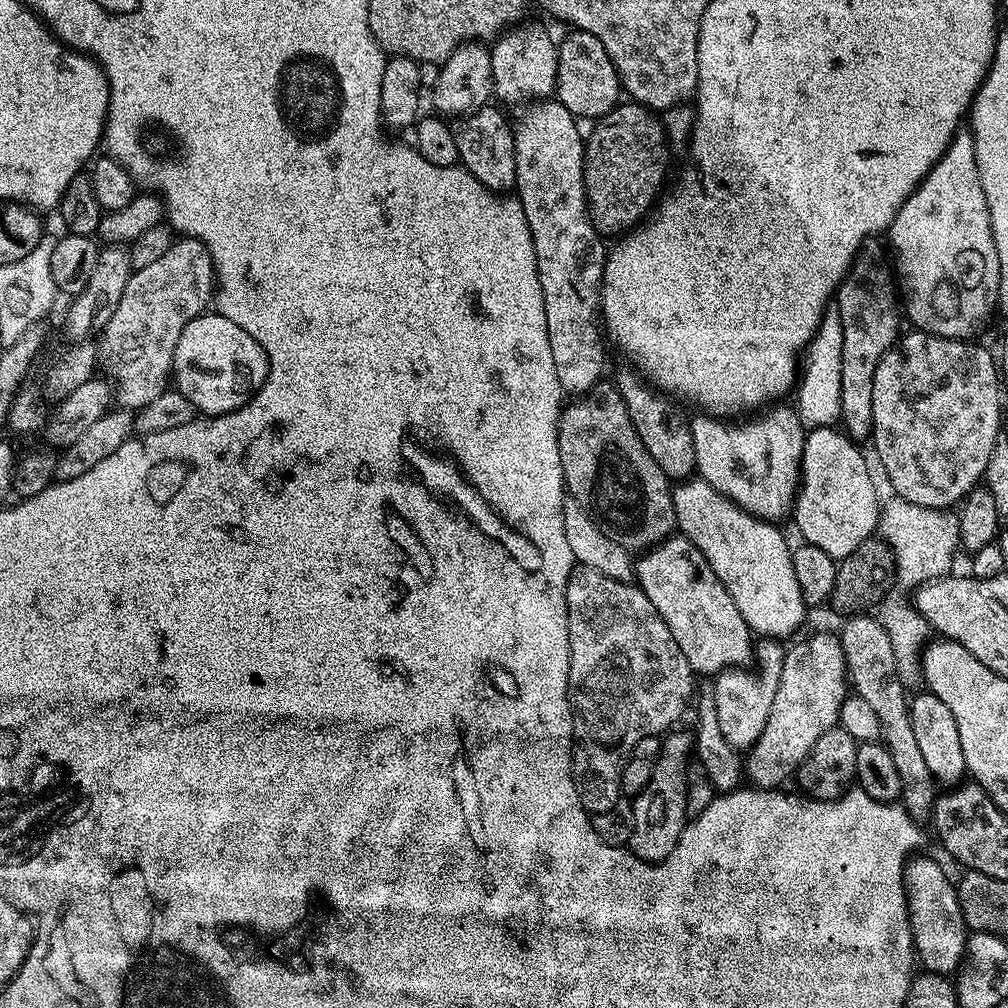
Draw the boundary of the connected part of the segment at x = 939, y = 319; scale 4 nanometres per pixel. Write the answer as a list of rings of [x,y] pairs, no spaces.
[[[965,130],[957,131],[948,149],[942,153],[940,160],[924,176],[924,181],[912,191],[906,198],[906,202],[898,210],[898,214],[892,220],[890,233],[892,232],[892,248],[896,251],[896,264],[898,276],[904,279],[902,292],[908,295],[908,316],[913,320],[917,329],[933,332],[935,336],[952,336],[956,340],[972,338],[976,331],[988,320],[988,315],[997,307],[997,296],[999,294],[999,264],[995,252],[994,236],[991,234],[990,216],[987,214],[987,204],[983,196],[982,186],[979,182],[978,166],[975,164],[975,142],[973,133]]]

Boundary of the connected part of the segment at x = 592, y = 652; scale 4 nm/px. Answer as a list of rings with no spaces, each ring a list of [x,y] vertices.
[[[583,566],[573,567],[566,586],[568,607],[568,700],[572,703],[572,777],[589,814],[611,812],[621,803],[620,779],[626,759],[626,746],[640,741],[642,736],[664,734],[684,712],[693,699],[694,673],[686,662],[670,626],[662,622],[658,610],[635,583],[615,580]]]

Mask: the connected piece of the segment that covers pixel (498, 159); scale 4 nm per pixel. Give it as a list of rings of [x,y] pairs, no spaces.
[[[481,106],[471,114],[457,119],[451,125],[454,142],[457,144],[459,163],[478,182],[497,194],[507,193],[516,187],[516,163],[510,120],[493,106]]]

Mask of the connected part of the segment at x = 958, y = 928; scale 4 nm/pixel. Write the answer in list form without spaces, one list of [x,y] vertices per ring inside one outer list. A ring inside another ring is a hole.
[[[916,854],[904,865],[904,889],[908,892],[908,917],[912,923],[912,941],[916,947],[916,955],[921,965],[929,972],[940,976],[951,977],[955,968],[964,963],[964,953],[968,951],[970,929],[964,921],[962,906],[959,904],[959,894],[954,880],[944,873],[944,868],[936,860],[928,856]]]

